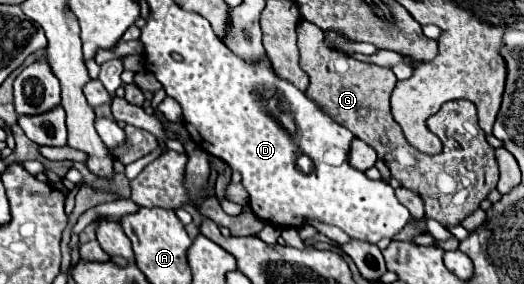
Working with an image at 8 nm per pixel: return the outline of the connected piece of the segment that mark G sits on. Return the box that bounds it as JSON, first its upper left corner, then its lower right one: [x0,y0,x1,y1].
[297,19,499,241]

